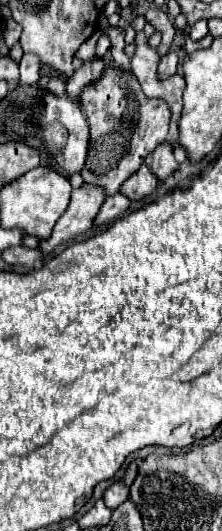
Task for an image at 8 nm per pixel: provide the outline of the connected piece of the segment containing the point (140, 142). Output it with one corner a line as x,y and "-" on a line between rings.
108,65
100,79
92,81
78,97
90,125
92,147
88,147
88,163
80,175
86,183
102,185
106,195
114,195
128,175
136,173
144,157
166,141
170,125
170,107
162,99
148,99
140,93
136,79
130,81
130,71

